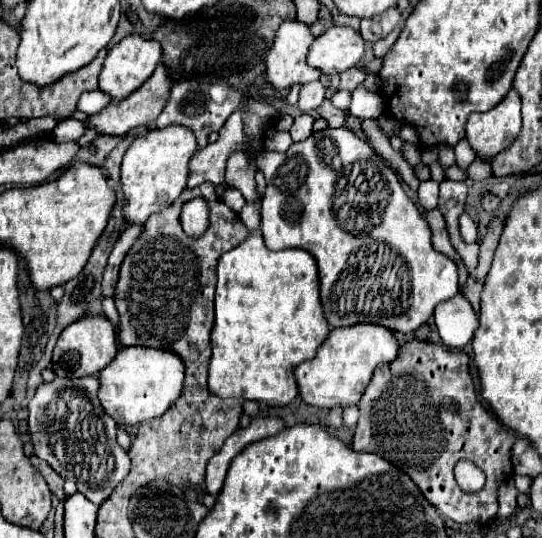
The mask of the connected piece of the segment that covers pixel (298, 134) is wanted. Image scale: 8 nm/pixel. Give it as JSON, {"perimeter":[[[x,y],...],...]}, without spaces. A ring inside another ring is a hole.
{"perimeter":[[[302,114],[298,118],[294,118],[294,124],[290,128],[290,136],[294,142],[300,142],[304,138],[308,138],[312,134],[312,124],[314,124],[314,118],[310,114]]]}

